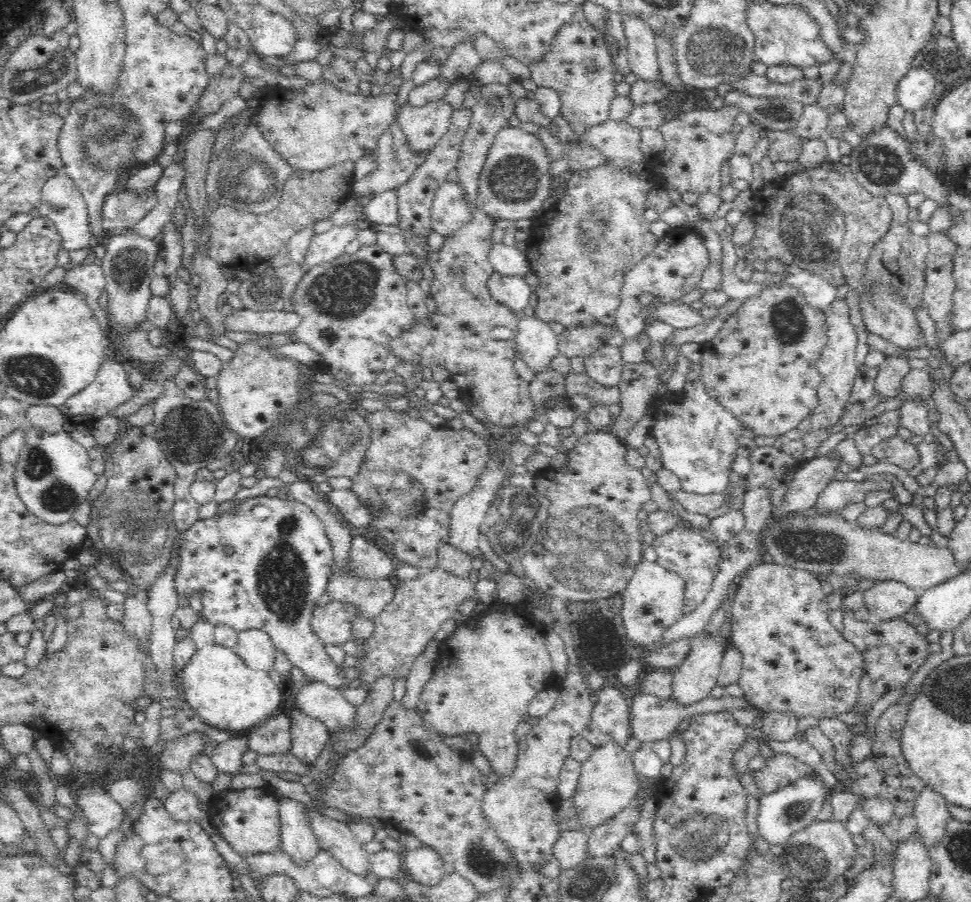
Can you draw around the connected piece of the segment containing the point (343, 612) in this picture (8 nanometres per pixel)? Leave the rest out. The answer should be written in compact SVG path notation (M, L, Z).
M330 602L314 609L310 631L324 647L341 647L352 639L351 621L358 614L354 607L342 602Z

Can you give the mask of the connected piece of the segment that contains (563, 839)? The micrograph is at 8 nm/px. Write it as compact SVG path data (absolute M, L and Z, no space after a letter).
M580 829L566 830L559 834L552 845L552 854L559 861L562 871L584 863L587 840L588 832Z

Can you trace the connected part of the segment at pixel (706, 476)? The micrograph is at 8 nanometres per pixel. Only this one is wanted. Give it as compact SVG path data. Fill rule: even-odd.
M689 360L684 374L686 385L678 396L666 396L666 400L654 402L651 434L660 445L664 467L672 470L679 478L681 490L705 495L722 492L729 488L732 464L740 454L738 442L745 434L745 428L737 418L708 397L700 379L702 365Z

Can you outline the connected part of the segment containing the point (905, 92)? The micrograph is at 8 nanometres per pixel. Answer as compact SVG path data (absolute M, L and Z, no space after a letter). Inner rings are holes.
M912 67L900 80L897 103L908 111L916 111L933 99L937 78L922 67Z

